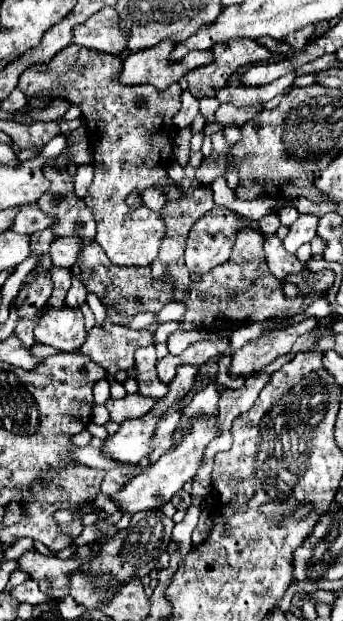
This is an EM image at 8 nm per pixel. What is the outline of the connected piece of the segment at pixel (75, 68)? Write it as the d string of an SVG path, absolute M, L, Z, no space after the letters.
M71 44L57 52L51 62L29 66L19 78L19 88L25 94L61 94L71 104L79 104L87 122L91 164L95 168L95 178L87 188L85 202L95 212L97 242L117 266L149 266L157 258L159 240L165 232L162 212L153 214L141 206L129 206L125 200L133 190L139 192L151 184L167 186L169 202L185 196L183 188L171 184L161 160L161 148L173 148L173 116L181 106L181 88L179 84L171 84L167 90L157 90L153 86L123 86L117 82L121 66L123 60L119 56Z

